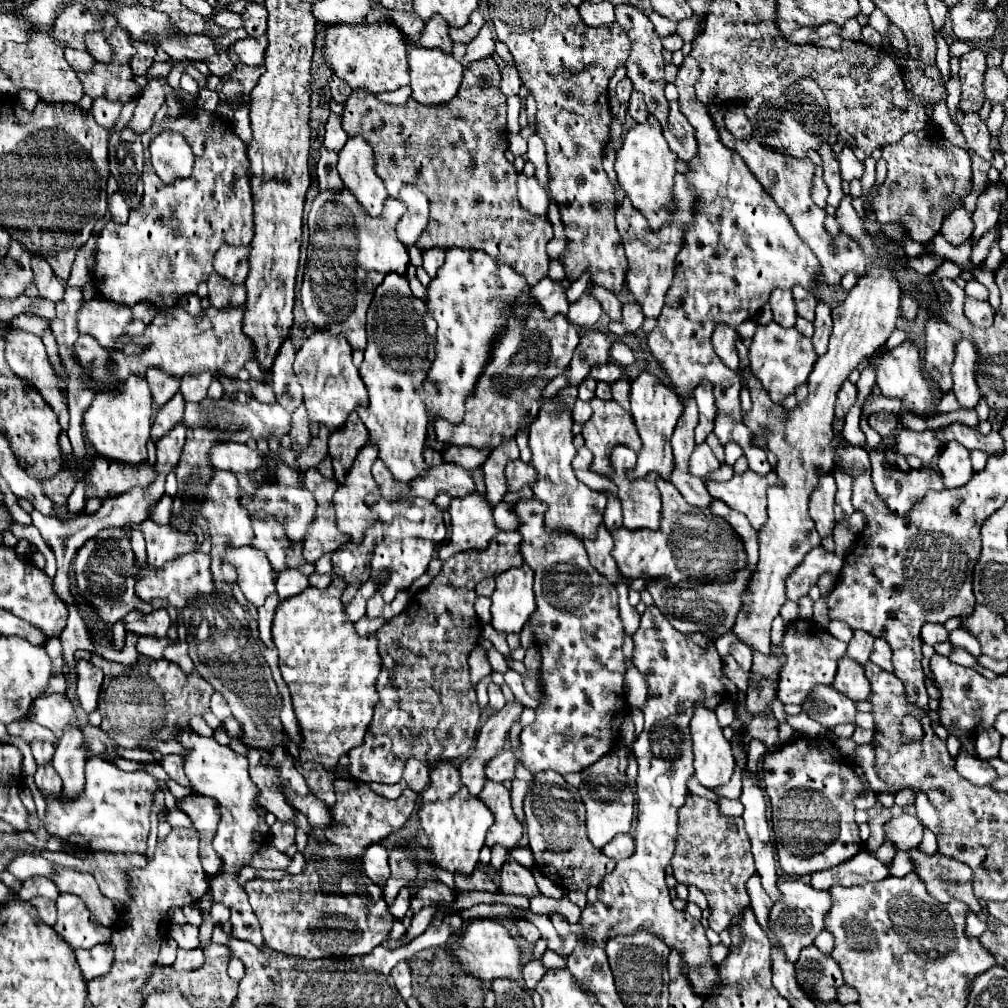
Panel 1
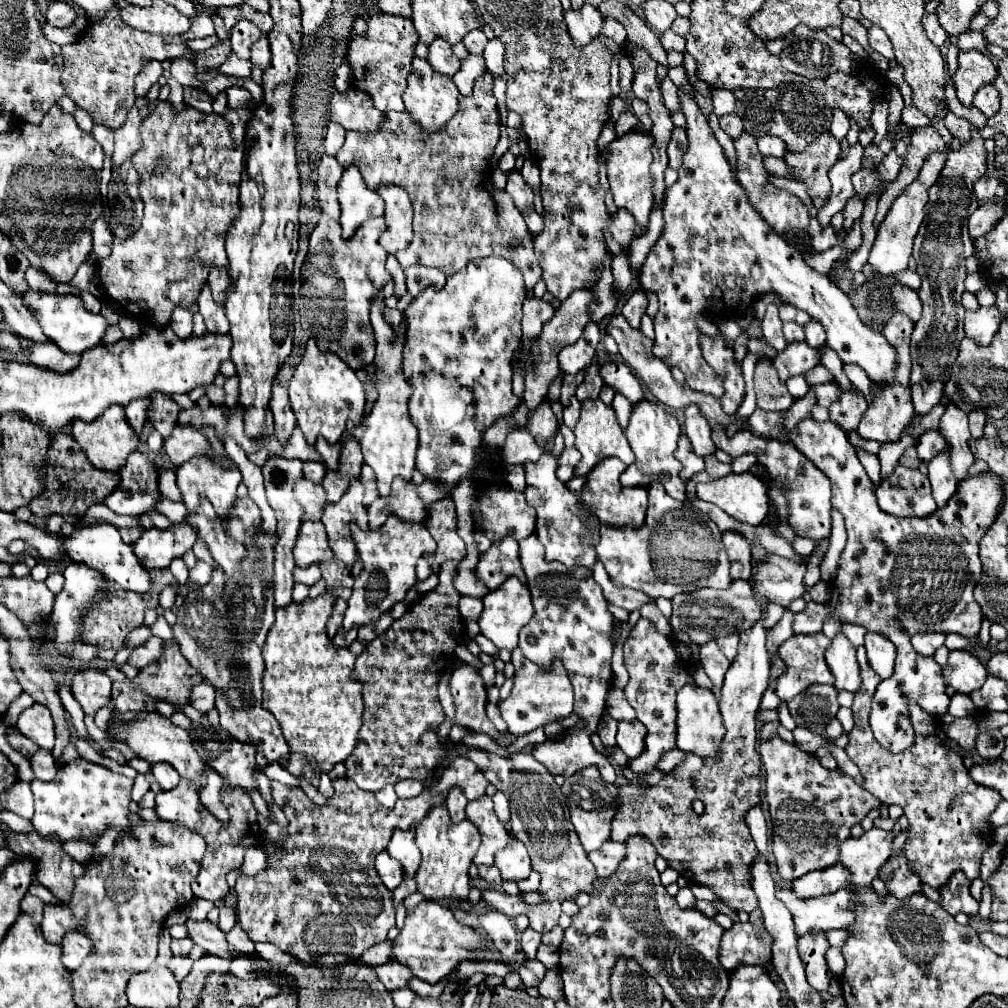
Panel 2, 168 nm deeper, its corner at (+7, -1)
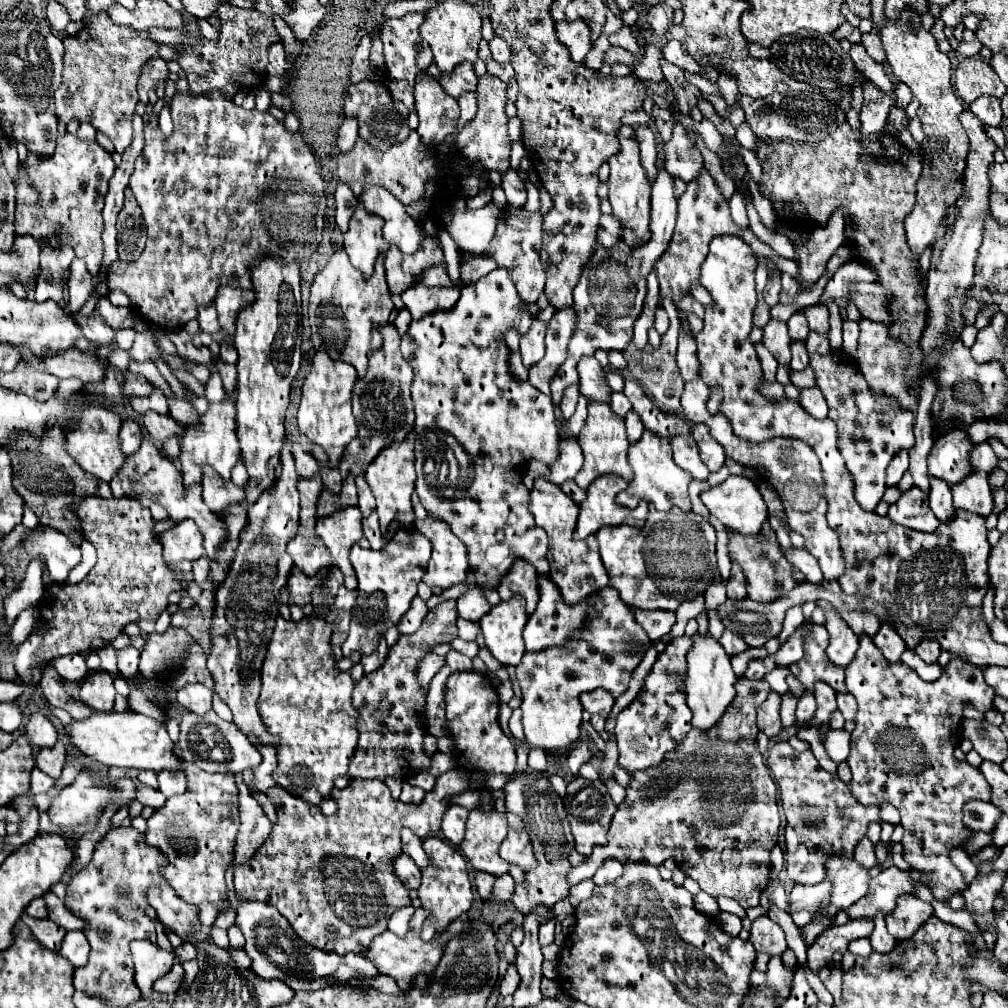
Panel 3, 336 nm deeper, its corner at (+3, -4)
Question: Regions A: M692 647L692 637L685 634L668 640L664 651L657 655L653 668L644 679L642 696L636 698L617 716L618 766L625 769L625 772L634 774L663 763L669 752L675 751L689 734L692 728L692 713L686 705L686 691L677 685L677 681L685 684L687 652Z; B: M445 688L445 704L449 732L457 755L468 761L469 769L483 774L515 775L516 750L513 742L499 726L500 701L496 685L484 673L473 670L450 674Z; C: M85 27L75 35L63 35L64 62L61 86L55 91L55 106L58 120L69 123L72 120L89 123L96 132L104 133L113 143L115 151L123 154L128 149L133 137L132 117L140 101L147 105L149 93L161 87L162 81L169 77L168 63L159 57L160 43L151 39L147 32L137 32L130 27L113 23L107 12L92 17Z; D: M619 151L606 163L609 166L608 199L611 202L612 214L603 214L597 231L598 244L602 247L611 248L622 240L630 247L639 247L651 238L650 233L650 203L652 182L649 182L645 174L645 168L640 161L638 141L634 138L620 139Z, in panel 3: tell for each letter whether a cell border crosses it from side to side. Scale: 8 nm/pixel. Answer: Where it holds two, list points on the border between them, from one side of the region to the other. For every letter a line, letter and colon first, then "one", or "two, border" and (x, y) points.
A: one
B: one
C: two, border (157, 56), (141, 70), (141, 74), (137, 79), (135, 90), (138, 93), (139, 100)
D: two, border (612, 213), (620, 225), (622, 239)

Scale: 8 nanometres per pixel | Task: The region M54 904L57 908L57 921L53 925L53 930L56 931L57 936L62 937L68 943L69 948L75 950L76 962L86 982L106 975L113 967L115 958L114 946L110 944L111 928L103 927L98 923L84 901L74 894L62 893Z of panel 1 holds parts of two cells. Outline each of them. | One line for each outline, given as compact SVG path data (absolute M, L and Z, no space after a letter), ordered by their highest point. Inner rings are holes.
M62 893L54 904L57 908L57 921L53 930L68 943L69 948L90 949L94 945L110 943L111 928L98 923L80 897Z
M110 943L94 945L90 949L75 950L76 962L86 982L106 975L113 967L114 958L114 946Z

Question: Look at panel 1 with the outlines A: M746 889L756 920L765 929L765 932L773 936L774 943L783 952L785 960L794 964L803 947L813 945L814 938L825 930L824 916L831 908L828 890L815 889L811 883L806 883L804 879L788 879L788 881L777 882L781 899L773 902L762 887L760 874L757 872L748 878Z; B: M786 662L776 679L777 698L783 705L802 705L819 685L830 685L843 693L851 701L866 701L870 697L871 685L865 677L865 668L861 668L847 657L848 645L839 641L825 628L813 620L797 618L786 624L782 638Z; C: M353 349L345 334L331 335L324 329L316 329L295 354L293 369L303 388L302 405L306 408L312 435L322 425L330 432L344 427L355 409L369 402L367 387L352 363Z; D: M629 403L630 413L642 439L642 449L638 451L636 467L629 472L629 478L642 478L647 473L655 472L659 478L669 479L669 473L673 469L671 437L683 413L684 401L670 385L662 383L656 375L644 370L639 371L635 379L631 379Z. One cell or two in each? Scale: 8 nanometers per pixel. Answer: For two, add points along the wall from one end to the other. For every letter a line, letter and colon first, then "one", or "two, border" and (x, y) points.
A: two, border (773, 902), (766, 917), (766, 926), (769, 932)
B: two, border (846, 656), (844, 655), (838, 661), (831, 683)
C: one
D: one

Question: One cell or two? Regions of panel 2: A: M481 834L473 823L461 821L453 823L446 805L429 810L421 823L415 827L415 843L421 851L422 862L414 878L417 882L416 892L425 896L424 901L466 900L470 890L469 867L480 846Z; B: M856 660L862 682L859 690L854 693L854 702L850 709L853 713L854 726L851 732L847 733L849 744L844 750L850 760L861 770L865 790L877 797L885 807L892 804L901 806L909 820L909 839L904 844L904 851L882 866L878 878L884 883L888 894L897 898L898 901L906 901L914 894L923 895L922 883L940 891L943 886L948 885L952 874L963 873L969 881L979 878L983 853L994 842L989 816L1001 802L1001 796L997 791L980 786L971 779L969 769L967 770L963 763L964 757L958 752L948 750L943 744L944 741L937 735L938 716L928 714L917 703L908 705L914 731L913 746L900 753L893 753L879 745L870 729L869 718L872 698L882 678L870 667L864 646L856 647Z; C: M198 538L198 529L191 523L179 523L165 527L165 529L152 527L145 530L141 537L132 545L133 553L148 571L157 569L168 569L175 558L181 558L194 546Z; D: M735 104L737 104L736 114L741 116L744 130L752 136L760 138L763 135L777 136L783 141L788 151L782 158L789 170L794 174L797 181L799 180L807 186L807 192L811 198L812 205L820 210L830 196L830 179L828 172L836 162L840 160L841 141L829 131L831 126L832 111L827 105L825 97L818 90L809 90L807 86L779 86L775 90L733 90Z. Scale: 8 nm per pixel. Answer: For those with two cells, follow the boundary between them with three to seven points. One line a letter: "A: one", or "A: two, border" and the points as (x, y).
A: one
B: two, border (903, 851), (908, 867), (921, 883)
C: one
D: two, border (828, 131), (820, 133), (802, 150), (788, 151)

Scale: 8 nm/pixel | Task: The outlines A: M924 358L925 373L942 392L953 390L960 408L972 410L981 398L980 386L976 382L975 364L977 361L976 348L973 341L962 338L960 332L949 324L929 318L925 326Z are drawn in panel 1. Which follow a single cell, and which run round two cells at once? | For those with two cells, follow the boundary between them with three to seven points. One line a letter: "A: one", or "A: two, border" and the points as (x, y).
A: two, border (961, 337), (958, 337), (954, 343), (954, 355), (950, 370), (952, 389)

